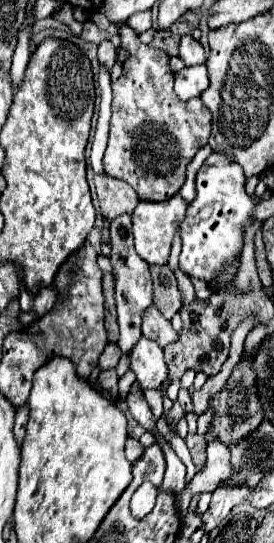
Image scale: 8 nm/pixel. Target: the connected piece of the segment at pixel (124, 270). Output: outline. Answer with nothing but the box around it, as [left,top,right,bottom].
[109,215,153,353]

